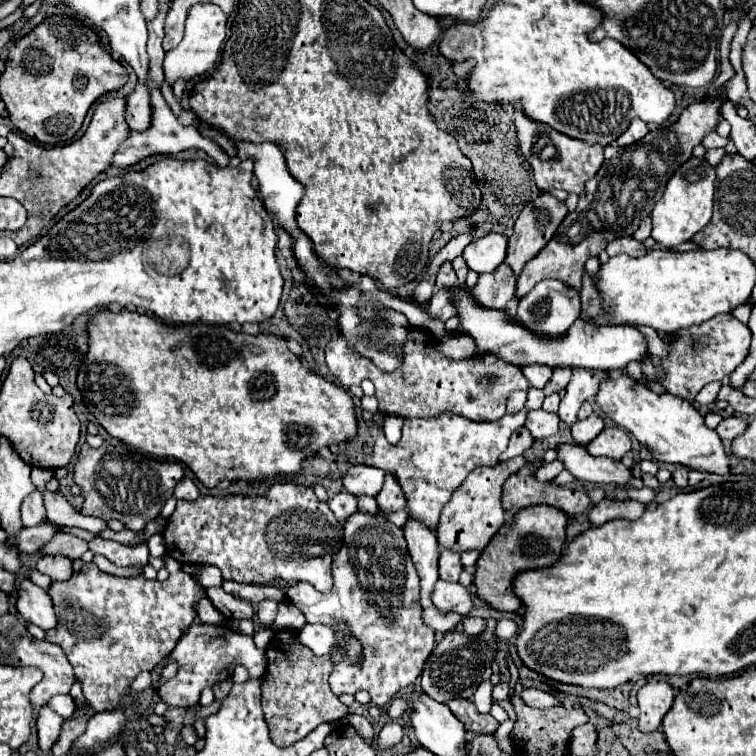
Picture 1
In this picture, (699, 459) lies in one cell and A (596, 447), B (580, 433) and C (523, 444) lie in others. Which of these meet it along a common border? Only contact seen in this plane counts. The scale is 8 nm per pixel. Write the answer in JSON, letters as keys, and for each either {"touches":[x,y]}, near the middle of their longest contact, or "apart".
{"A":{"touches":[627,431]},"B":{"touches":[600,412]},"C":"apart"}

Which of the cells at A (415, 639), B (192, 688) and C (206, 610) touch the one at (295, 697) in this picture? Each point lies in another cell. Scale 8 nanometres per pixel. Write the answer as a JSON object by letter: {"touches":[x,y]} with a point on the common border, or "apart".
{"A":{"touches":[329,682]},"B":{"touches":[266,663]},"C":"apart"}

